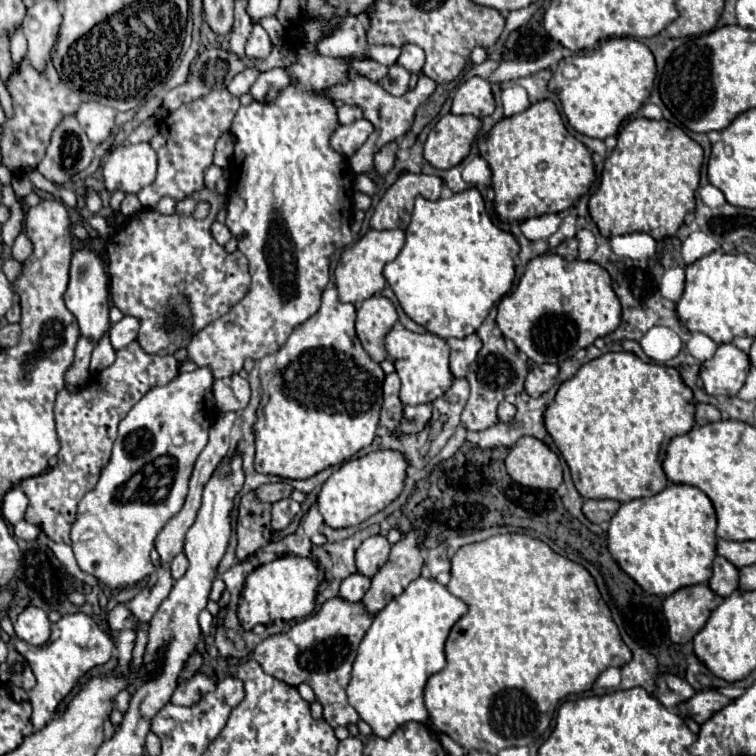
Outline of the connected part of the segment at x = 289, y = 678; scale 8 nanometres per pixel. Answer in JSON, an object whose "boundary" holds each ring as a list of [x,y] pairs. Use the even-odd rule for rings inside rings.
{"boundary":[[[340,596],[330,598],[322,604],[322,608],[306,618],[304,622],[294,624],[288,632],[268,636],[262,640],[254,652],[252,658],[262,664],[264,672],[270,676],[290,684],[298,686],[302,682],[310,684],[310,688],[316,694],[316,700],[322,704],[324,714],[322,718],[332,726],[348,726],[356,724],[360,720],[358,712],[348,704],[346,698],[346,686],[350,682],[350,672],[352,664],[356,660],[358,644],[364,638],[366,630],[372,624],[372,616],[366,612],[362,602],[348,602]]]}

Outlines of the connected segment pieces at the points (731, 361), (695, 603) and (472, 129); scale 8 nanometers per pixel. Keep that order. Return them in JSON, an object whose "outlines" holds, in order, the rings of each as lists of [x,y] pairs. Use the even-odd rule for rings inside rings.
{"outlines":[[[[720,344],[716,354],[700,368],[704,390],[712,396],[736,396],[750,370],[748,354],[734,344]]],[[[708,584],[686,586],[664,600],[664,616],[668,622],[670,640],[676,644],[690,642],[706,624],[712,610],[724,602]]],[[[446,114],[430,130],[424,144],[424,158],[434,168],[452,168],[458,166],[472,148],[472,142],[482,128],[480,118],[464,114]]]]}

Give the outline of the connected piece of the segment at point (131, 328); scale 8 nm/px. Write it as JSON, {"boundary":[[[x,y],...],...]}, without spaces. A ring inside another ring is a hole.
{"boundary":[[[124,316],[120,322],[112,324],[110,332],[108,332],[108,338],[110,338],[110,344],[114,350],[122,350],[126,348],[130,342],[136,340],[136,334],[138,334],[138,320],[132,318],[132,316]]]}

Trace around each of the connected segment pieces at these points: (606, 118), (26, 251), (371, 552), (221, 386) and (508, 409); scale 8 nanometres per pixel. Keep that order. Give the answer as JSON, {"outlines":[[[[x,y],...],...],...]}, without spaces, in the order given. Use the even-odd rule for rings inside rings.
{"outlines":[[[[610,38],[594,52],[562,60],[556,68],[552,68],[552,72],[550,90],[560,96],[568,124],[580,134],[604,140],[608,136],[616,136],[622,120],[632,116],[650,96],[656,80],[656,62],[644,42],[636,38]],[[564,64],[574,64],[578,68],[578,78],[568,80],[562,74]]],[[[22,232],[18,238],[16,238],[16,242],[14,242],[14,246],[12,246],[12,256],[14,256],[14,260],[18,260],[18,262],[24,262],[30,254],[32,254],[32,242],[28,240],[28,236]]],[[[370,536],[366,538],[360,548],[356,550],[356,566],[358,572],[372,578],[388,560],[390,554],[390,542],[384,536]]],[[[232,374],[214,382],[214,396],[220,412],[244,410],[250,402],[250,384],[238,374]]],[[[508,400],[500,402],[500,408],[498,408],[500,422],[510,422],[514,418],[514,414],[516,414],[516,406],[512,402],[508,402]]]]}

